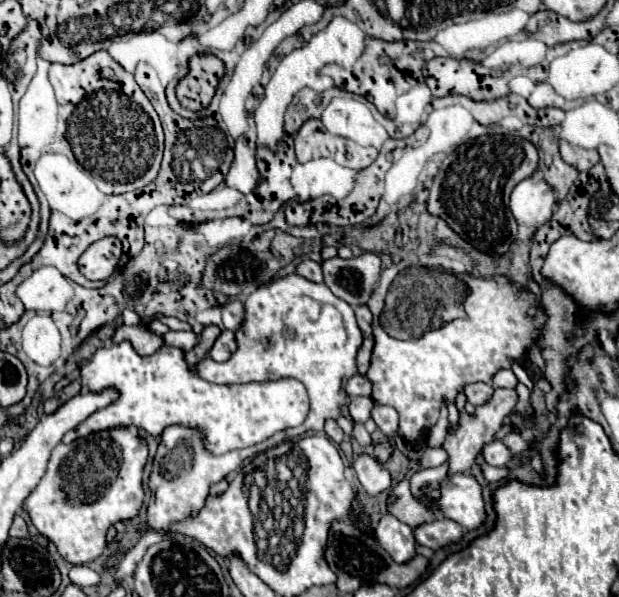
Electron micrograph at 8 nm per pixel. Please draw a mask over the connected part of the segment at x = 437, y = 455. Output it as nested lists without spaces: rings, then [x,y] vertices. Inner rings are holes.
[[[438,447],[438,449],[426,449],[422,459],[420,459],[420,465],[424,469],[428,469],[428,467],[438,467],[438,465],[442,465],[446,461],[448,461],[448,453],[442,447]]]

